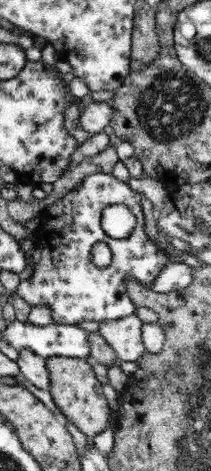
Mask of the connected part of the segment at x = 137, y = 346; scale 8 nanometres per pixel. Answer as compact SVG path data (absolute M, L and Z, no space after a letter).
M135 315L98 322L98 332L124 362L137 362L146 353L141 334L143 322Z

